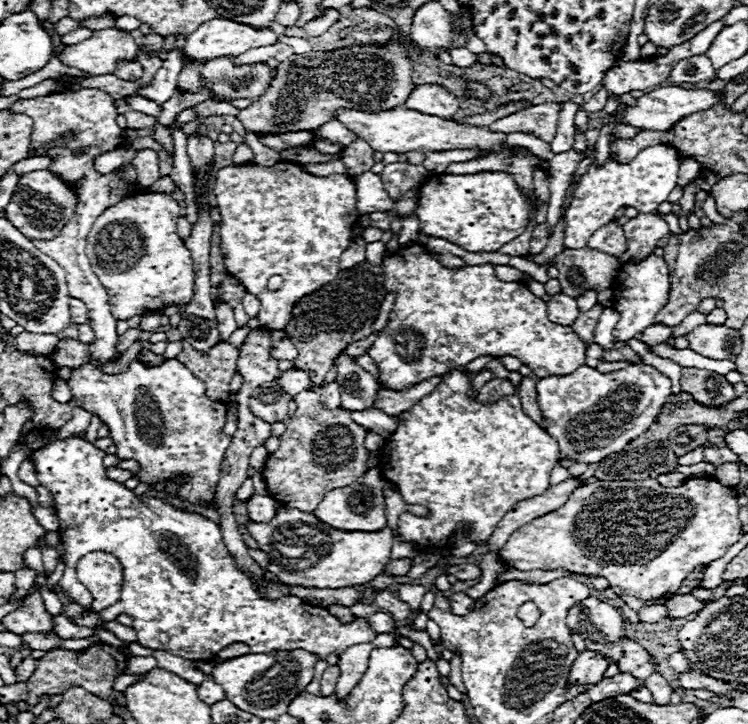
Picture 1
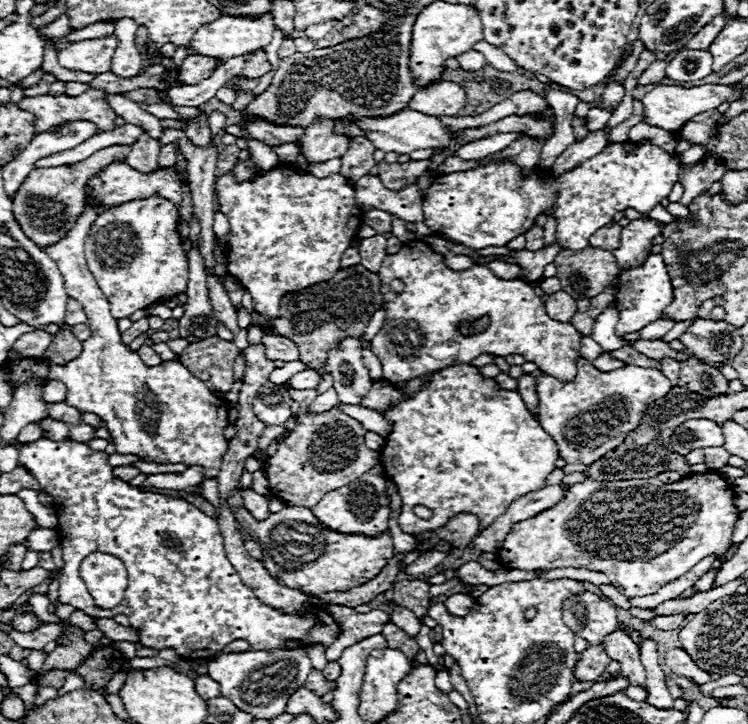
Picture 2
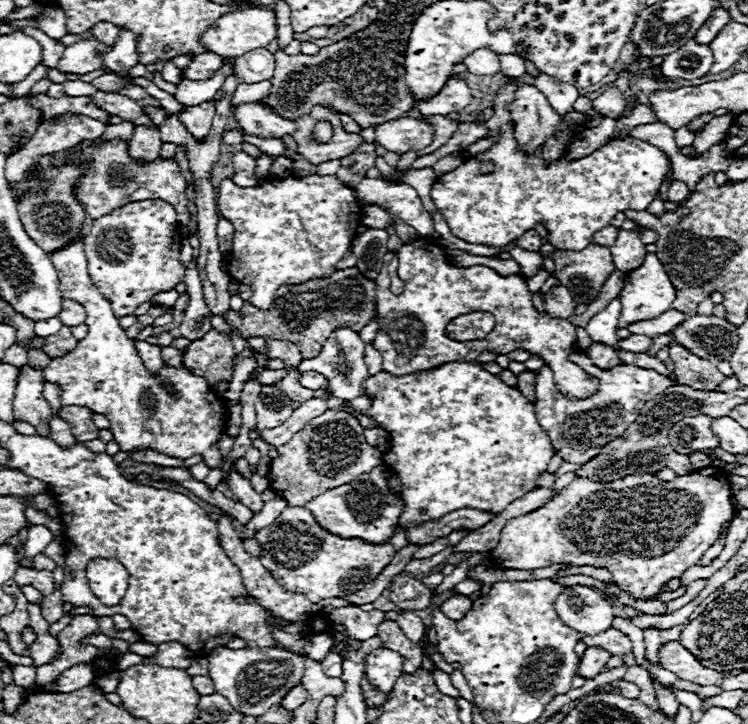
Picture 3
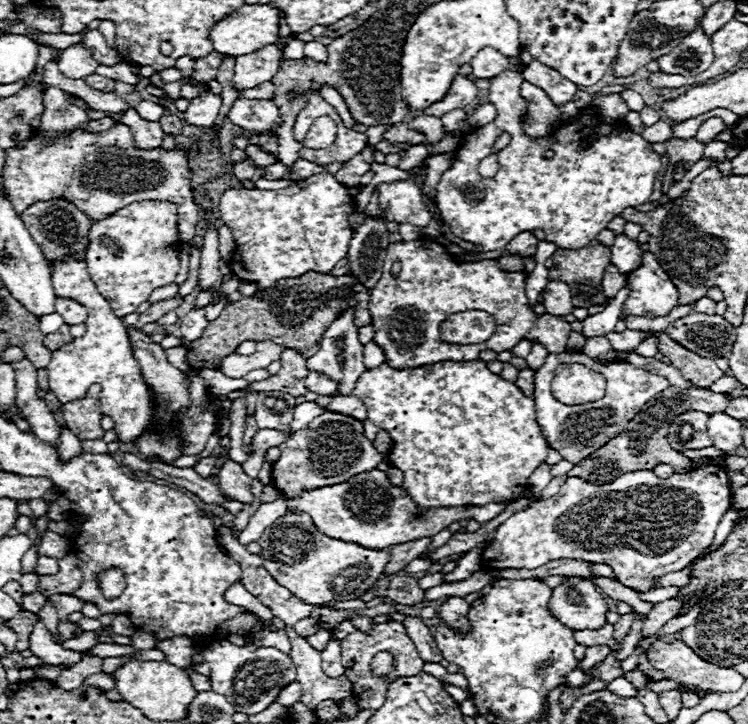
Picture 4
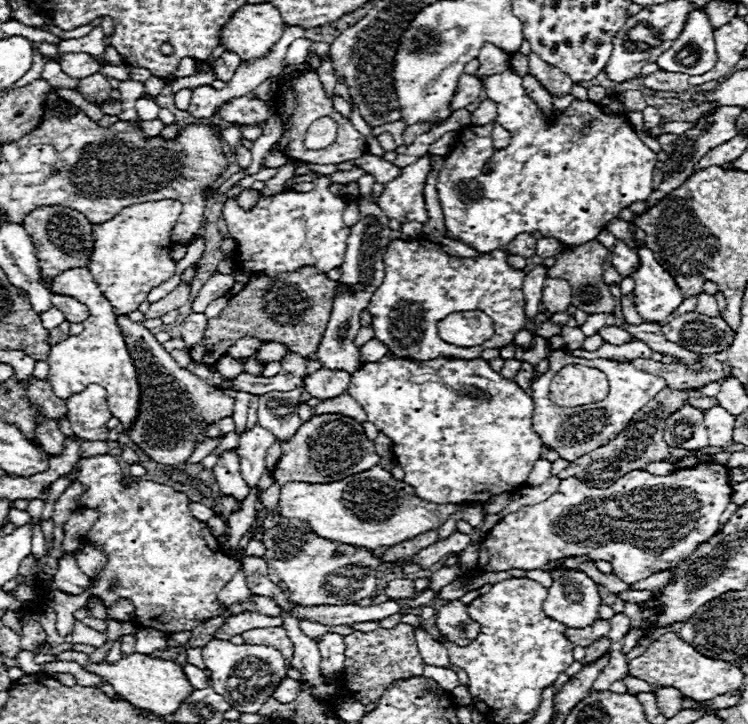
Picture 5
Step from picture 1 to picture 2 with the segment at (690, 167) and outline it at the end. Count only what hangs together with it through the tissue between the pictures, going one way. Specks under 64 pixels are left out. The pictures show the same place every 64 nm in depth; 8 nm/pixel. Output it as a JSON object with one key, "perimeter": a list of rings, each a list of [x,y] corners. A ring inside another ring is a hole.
{"perimeter":[[[690,146],[686,152],[680,154],[684,164],[696,164],[704,158],[704,146]]]}

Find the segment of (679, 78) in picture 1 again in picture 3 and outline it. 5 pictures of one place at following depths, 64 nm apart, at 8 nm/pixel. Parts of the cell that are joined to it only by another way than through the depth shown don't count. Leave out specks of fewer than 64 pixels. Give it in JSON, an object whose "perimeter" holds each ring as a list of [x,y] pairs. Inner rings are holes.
{"perimeter":[[[694,38],[688,40],[680,50],[664,56],[660,70],[668,78],[682,78],[682,80],[694,80],[702,78],[714,62],[710,46],[696,44]]]}

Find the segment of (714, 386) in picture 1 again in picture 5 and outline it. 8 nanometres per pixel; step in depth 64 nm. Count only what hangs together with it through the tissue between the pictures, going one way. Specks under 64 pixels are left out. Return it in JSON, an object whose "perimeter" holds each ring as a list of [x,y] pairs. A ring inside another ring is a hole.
{"perimeter":[[[642,322],[642,324],[622,324],[622,328],[626,332],[630,332],[636,340],[642,340],[646,342],[654,352],[662,352],[666,356],[672,356],[672,358],[678,358],[678,362],[684,362],[684,364],[692,364],[696,360],[696,354],[692,354],[690,350],[674,344],[674,342],[668,342],[660,330],[660,324],[652,324],[652,322]]]}

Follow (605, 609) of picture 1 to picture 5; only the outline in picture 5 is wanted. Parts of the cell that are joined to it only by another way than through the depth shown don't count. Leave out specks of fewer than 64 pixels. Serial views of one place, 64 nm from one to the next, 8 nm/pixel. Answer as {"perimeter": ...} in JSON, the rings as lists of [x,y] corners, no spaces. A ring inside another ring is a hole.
{"perimeter":[[[554,568],[548,572],[552,578],[552,586],[548,588],[548,596],[542,604],[542,610],[548,618],[564,624],[566,628],[584,628],[598,618],[598,604],[602,602],[598,594],[598,584],[582,570],[566,570]]]}

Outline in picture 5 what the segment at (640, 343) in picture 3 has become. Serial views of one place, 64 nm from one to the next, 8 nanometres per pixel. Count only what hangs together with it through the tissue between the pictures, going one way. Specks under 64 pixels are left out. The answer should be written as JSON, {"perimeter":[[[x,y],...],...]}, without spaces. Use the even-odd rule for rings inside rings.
{"perimeter":[[[602,326],[602,328],[598,330],[598,334],[602,336],[602,340],[604,340],[604,342],[618,344],[618,346],[634,340],[634,338],[632,338],[628,332],[624,332],[622,328],[616,328],[616,326]]]}

